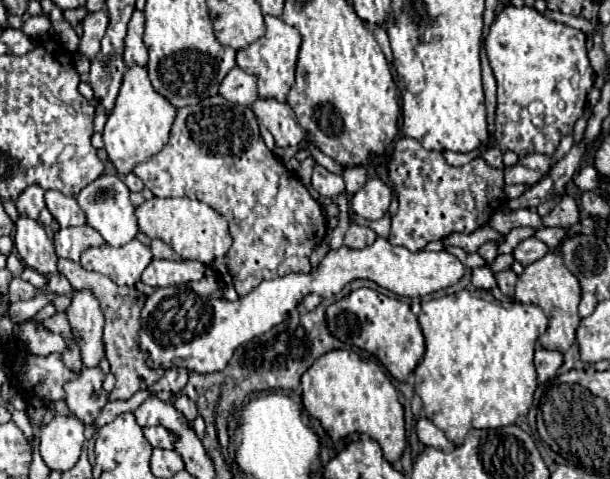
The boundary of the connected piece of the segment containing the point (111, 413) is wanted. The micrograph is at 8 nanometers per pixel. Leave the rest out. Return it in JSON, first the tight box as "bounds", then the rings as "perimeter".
{"bounds":[96,390,174,428],"perimeter":[[[140,390],[140,392],[136,392],[130,400],[110,400],[110,402],[102,408],[102,414],[100,414],[98,420],[96,420],[96,428],[102,428],[104,424],[112,422],[118,414],[134,412],[148,396],[158,396],[160,400],[170,400],[174,394],[172,394],[172,392],[166,392],[166,390],[158,390],[158,392],[152,392],[152,390]]]}

